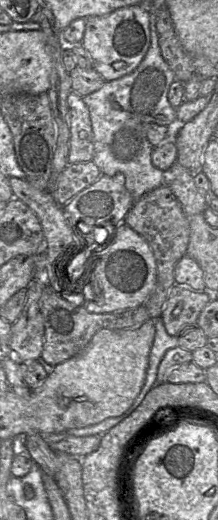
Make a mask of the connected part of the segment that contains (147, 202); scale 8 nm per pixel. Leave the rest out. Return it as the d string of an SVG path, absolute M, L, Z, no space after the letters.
M162 185L135 200L123 223L143 237L154 254L157 267L156 284L144 306L151 319L161 317L169 291L175 284L175 265L182 257L187 255L190 239L189 222L176 196L168 186Z

